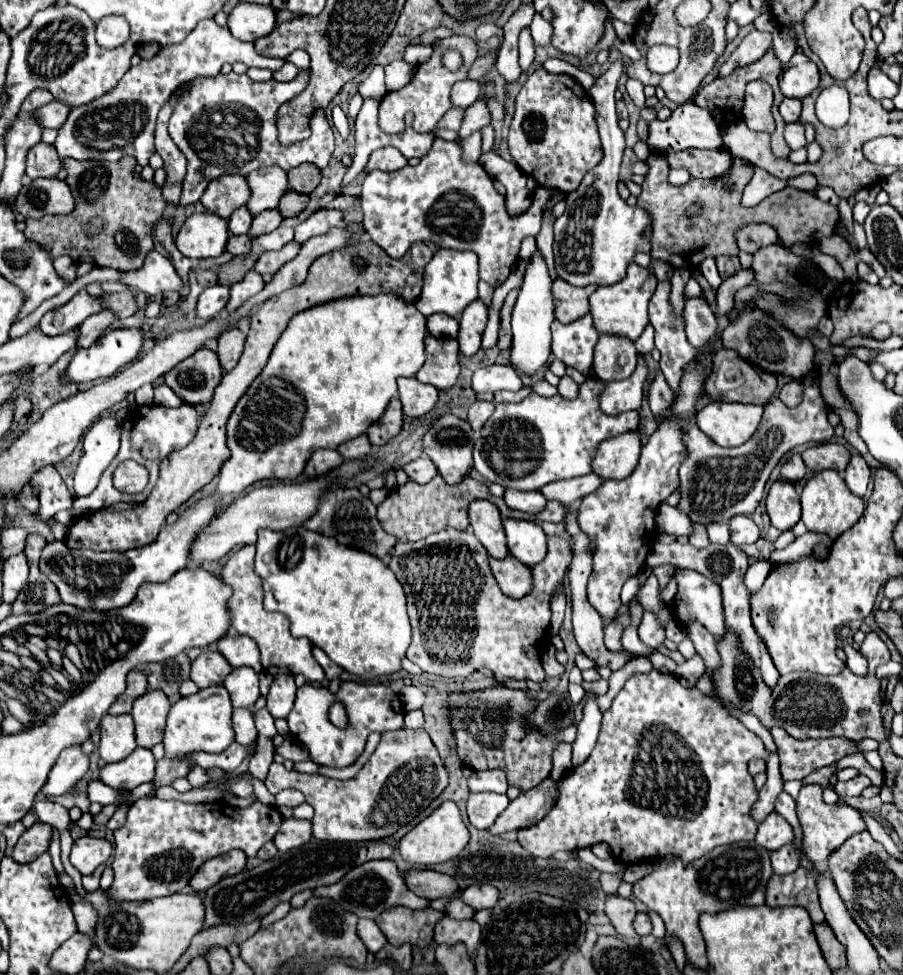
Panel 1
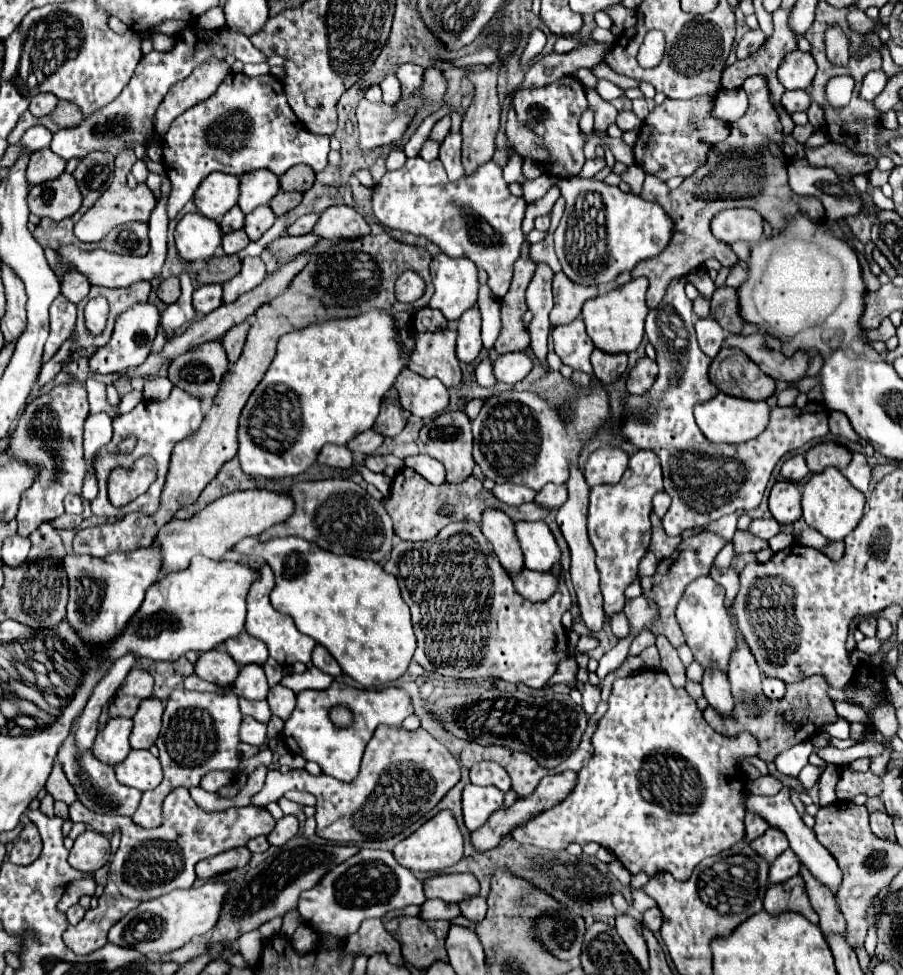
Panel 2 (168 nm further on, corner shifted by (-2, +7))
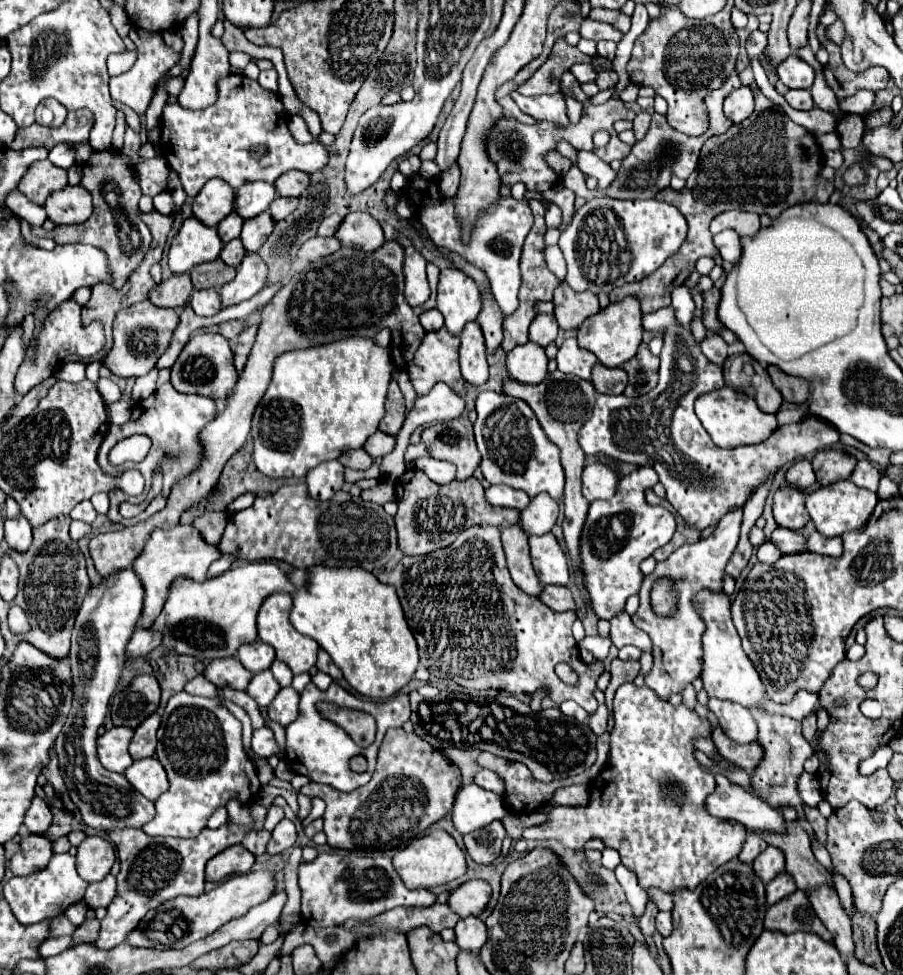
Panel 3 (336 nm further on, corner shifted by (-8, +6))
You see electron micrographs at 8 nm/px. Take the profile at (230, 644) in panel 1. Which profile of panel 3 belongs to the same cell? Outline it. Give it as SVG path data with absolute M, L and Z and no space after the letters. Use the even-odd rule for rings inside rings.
M257 640L249 646L241 646L237 652L237 658L249 672L257 674L257 672L271 668L271 664L275 660L275 650L269 644L263 644Z

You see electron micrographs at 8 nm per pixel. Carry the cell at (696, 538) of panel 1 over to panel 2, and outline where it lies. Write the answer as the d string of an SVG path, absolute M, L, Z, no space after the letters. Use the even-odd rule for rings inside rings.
M701 531L699 535L683 539L681 545L675 549L675 553L671 557L665 557L659 563L659 567L657 567L653 577L643 577L641 579L643 595L653 599L657 603L657 607L659 607L659 613L661 613L661 617L649 627L649 631L653 631L655 635L665 635L673 643L673 647L679 647L685 641L685 637L683 637L683 633L679 629L679 623L675 619L675 607L677 607L687 583L691 583L693 579L697 579L701 575L709 575L709 569L711 569L717 553L723 549L725 543L727 543L727 539L723 539L723 537L715 535L715 533L709 533L709 531Z

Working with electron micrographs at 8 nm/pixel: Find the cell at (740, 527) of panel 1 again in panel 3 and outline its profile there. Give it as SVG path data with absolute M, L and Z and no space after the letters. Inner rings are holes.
M777 528L773 532L773 542L779 546L781 554L801 554L807 552L807 538L799 532L791 532L787 528Z

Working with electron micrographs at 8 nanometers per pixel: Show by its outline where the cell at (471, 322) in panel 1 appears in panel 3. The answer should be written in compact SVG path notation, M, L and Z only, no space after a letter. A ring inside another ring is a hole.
M469 322L463 332L459 334L461 348L459 348L459 362L461 362L461 374L465 382L473 386L481 386L489 378L489 366L487 366L487 350L483 342L483 332L479 330L477 322Z

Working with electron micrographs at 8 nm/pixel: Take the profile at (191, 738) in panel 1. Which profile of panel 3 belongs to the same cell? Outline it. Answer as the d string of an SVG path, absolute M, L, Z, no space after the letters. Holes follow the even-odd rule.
M185 692L175 694L161 716L161 726L157 730L157 758L163 764L171 788L159 796L155 802L155 818L143 826L143 832L149 836L175 836L175 838L195 838L205 826L211 814L225 806L231 798L239 800L245 806L257 802L261 784L257 778L257 768L253 760L245 754L241 744L241 722L215 698L191 696Z

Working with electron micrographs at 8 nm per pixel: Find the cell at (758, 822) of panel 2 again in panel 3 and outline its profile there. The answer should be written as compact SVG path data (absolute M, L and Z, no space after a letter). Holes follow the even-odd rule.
M749 832L747 834L747 840L743 844L743 850L739 854L739 860L741 862L747 862L747 864L753 864L753 860L757 858L759 852L763 852L767 848L767 842L763 842L763 838L759 834L753 834Z

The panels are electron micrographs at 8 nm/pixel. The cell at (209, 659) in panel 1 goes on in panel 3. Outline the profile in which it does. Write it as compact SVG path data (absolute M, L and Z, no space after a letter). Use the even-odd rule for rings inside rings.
M223 658L223 660L211 660L203 672L203 676L213 682L215 686L229 686L235 690L245 690L253 678L249 670L243 668L243 664L237 658Z

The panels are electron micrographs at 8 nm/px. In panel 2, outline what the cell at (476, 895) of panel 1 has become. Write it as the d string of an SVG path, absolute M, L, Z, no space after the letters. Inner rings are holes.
M473 895L473 897L467 897L459 903L459 909L465 917L469 917L473 923L481 921L487 913L487 899L481 897L481 895Z

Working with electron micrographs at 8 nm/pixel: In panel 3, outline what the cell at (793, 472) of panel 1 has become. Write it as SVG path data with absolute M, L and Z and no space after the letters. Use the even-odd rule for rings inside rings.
M799 460L787 470L787 482L799 490L807 490L815 484L815 474L809 460Z

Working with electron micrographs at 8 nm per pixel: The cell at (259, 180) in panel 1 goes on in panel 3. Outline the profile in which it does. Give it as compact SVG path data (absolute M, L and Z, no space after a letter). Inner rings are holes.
M249 182L247 186L241 186L235 190L235 212L249 220L269 208L269 204L275 200L277 192L273 184L267 182Z

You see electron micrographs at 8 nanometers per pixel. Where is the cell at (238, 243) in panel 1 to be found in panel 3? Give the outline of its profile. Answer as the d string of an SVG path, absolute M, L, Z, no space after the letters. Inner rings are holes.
M235 238L235 240L227 242L227 244L223 244L223 250L221 250L219 256L221 256L221 260L227 266L239 266L241 260L243 260L243 256L245 256L245 248L243 248L241 240Z

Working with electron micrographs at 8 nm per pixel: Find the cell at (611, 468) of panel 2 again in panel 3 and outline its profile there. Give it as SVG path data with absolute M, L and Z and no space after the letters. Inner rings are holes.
M593 462L583 470L583 490L581 492L587 502L607 500L615 494L617 482L619 482L619 476L611 468L599 462Z

